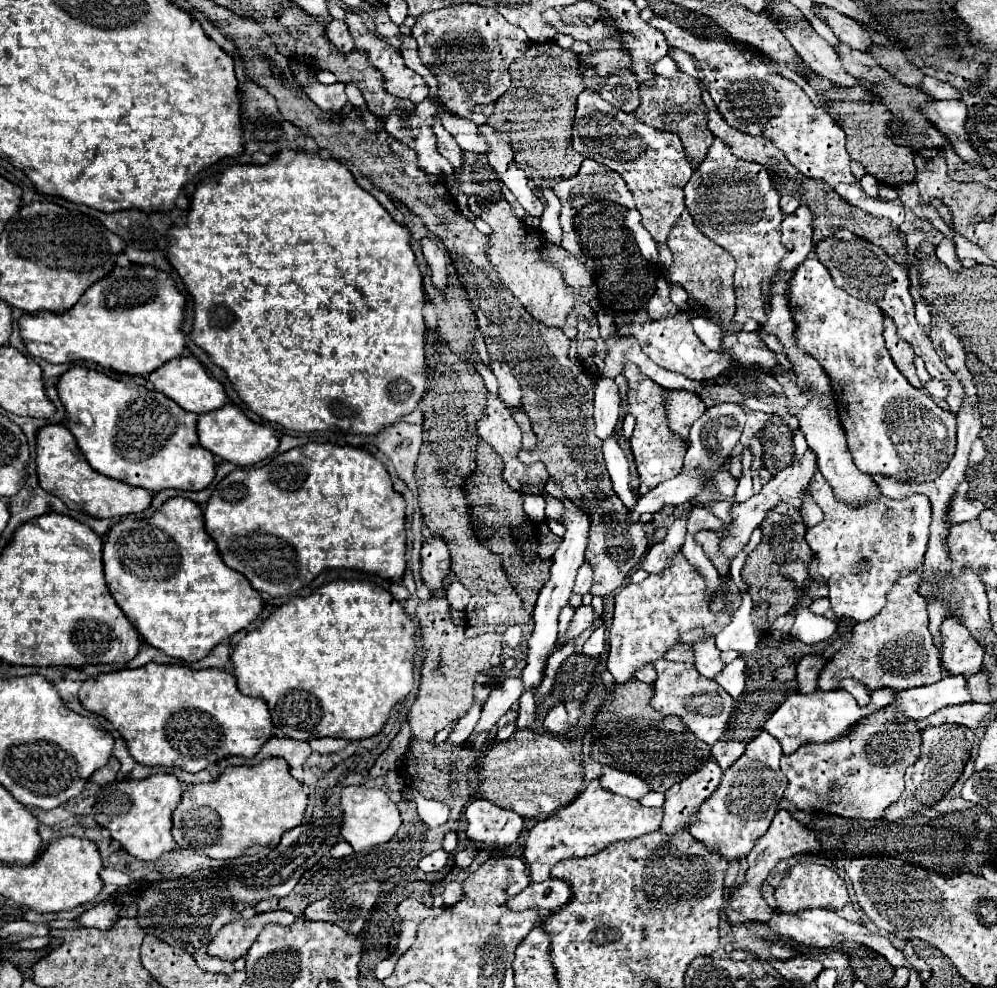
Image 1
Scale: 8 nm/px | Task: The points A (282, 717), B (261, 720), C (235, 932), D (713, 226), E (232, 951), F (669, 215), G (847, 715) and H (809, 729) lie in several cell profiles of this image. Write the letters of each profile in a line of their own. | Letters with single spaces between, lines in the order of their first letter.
A
B
C E
D
F
G H

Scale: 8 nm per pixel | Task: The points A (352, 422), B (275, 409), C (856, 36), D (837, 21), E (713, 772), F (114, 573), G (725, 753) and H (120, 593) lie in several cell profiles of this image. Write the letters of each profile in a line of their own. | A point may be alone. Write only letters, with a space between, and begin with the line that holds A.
A B
C D
E
F H
G

